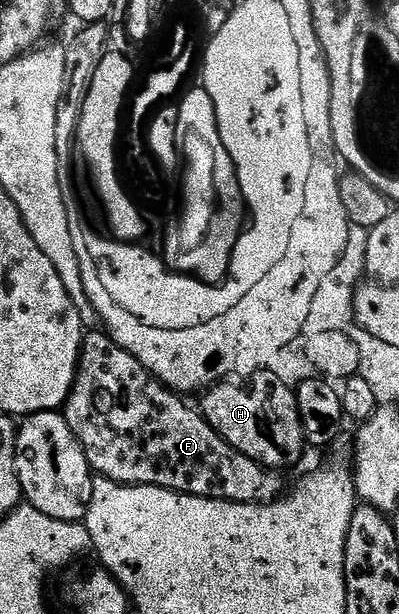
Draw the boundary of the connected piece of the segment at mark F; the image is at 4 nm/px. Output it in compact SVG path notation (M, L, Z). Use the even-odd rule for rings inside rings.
M97 328L85 333L84 344L80 349L80 365L76 372L76 383L72 385L72 392L68 396L68 401L62 407L62 413L64 419L70 424L74 436L82 444L88 465L101 478L124 482L128 486L161 486L167 490L177 490L180 494L193 494L199 498L223 498L229 502L263 502L271 504L285 493L286 487L284 487L283 480L280 479L283 478L281 471L263 466L261 462L250 460L250 456L238 452L208 423L199 409L192 407L191 410L184 402L187 401L176 391L169 390L153 374L148 373L148 369L137 358L130 356L130 352L126 352L126 348L119 346L108 332Z

